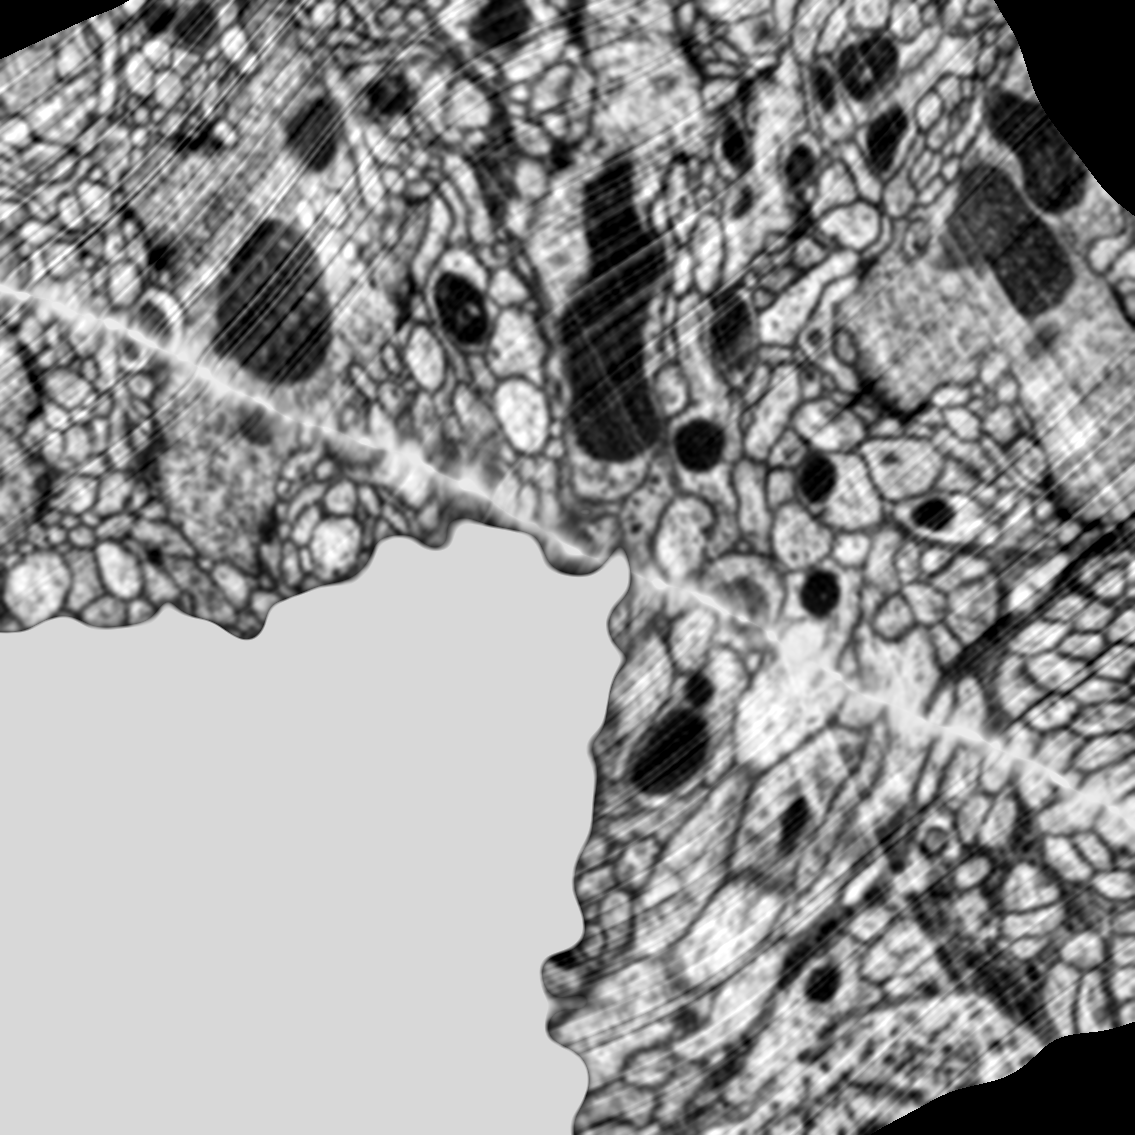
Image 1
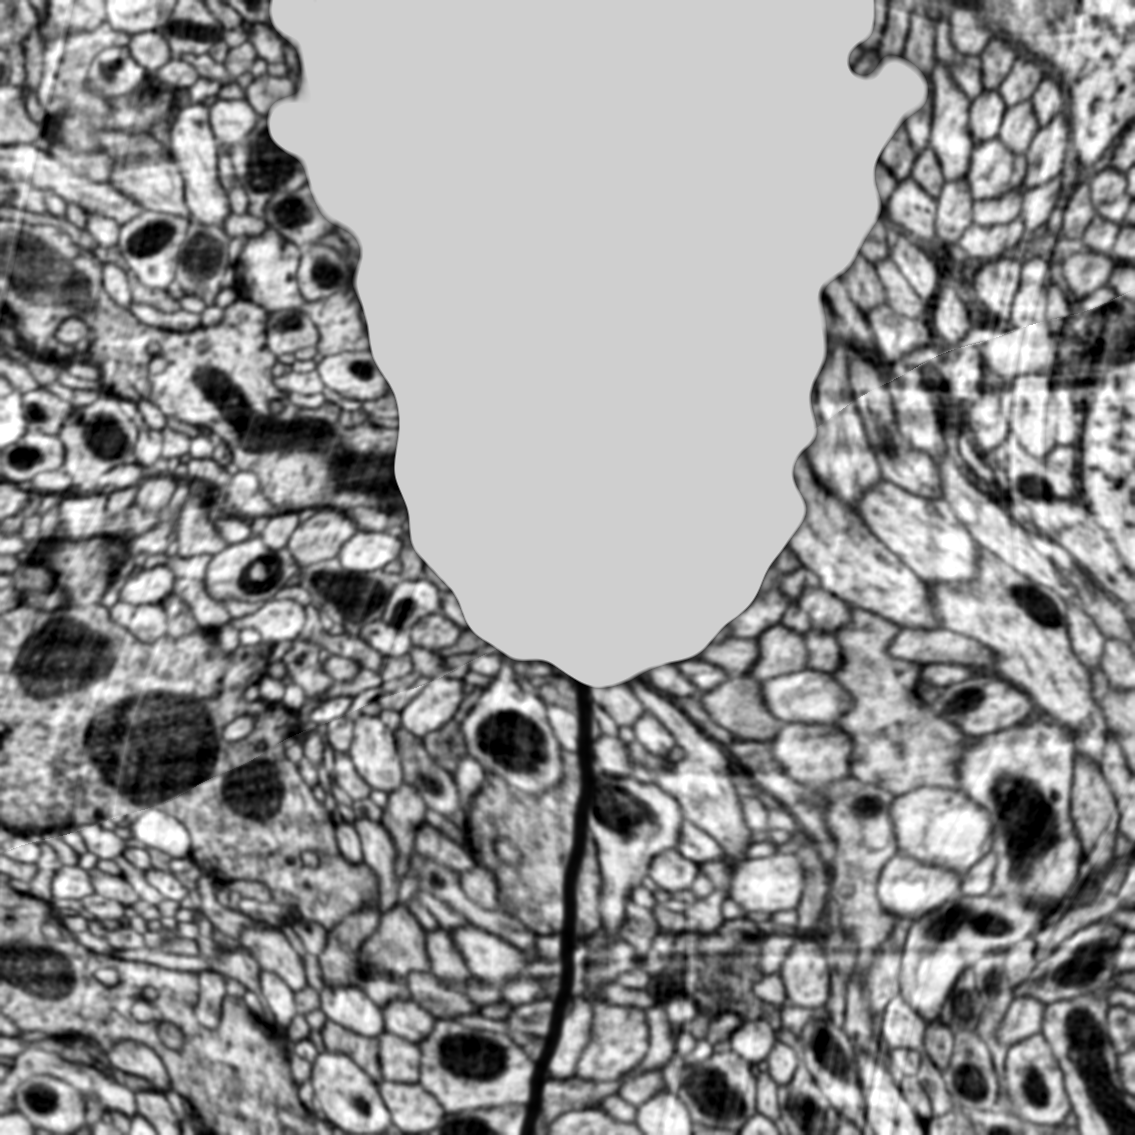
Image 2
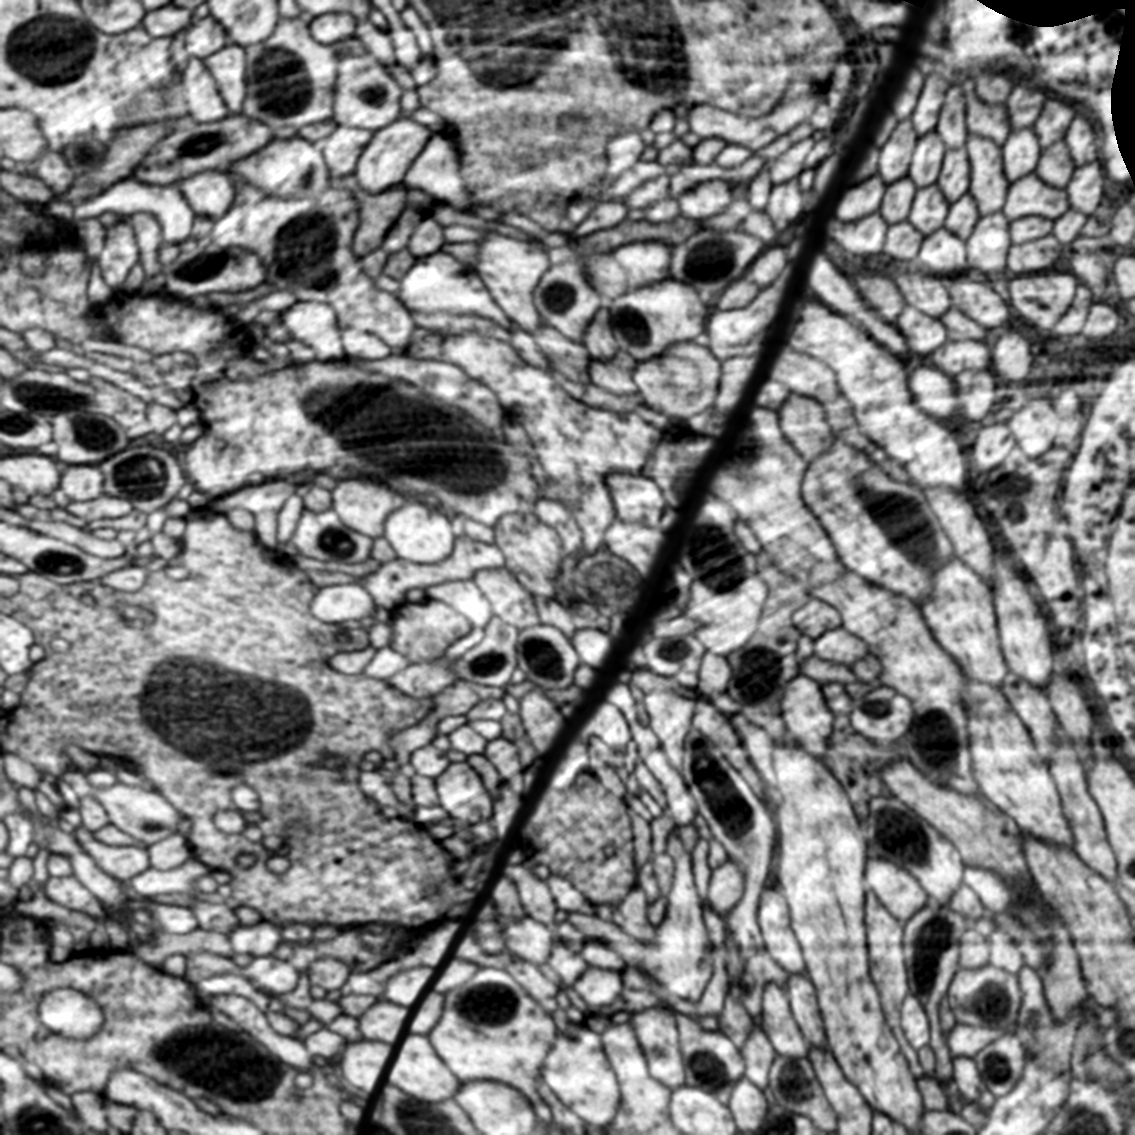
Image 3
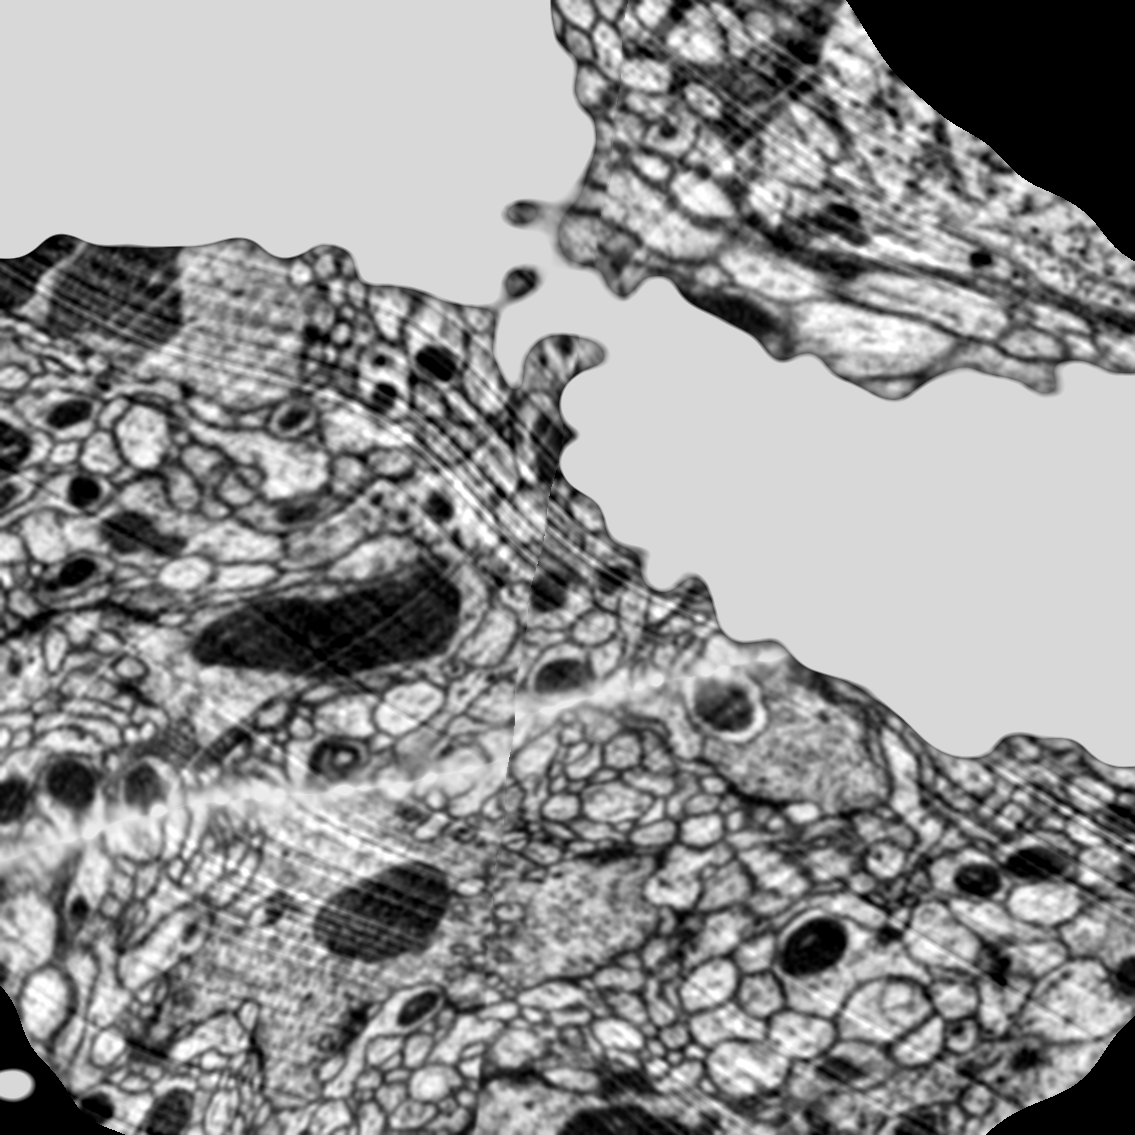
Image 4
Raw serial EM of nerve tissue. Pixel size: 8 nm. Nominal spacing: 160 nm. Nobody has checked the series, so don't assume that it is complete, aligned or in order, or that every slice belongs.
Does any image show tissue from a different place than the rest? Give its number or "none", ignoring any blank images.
none

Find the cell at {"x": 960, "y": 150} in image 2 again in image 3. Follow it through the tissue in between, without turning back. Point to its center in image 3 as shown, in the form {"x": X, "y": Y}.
{"x": 988, "y": 187}

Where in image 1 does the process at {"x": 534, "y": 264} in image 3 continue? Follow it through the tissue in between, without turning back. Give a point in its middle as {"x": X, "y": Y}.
{"x": 783, "y": 396}

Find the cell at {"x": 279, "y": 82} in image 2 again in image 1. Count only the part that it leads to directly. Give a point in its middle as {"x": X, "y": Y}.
{"x": 902, "y": 14}

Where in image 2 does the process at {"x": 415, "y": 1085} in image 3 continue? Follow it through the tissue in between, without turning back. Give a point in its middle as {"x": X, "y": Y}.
{"x": 415, "y": 1110}

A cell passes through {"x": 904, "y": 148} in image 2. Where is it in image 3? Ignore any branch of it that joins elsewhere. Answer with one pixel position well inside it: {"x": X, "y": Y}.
{"x": 929, "y": 212}

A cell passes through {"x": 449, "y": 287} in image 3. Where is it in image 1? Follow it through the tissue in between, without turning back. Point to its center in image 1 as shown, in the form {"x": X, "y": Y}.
{"x": 781, "y": 322}

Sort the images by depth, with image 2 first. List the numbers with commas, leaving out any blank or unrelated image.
2, 1, 4, 3

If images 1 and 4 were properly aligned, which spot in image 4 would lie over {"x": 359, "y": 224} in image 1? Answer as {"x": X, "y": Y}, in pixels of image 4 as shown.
{"x": 295, "y": 854}

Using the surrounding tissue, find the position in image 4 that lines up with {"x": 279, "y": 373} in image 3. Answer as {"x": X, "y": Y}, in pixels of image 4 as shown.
{"x": 185, "y": 632}

